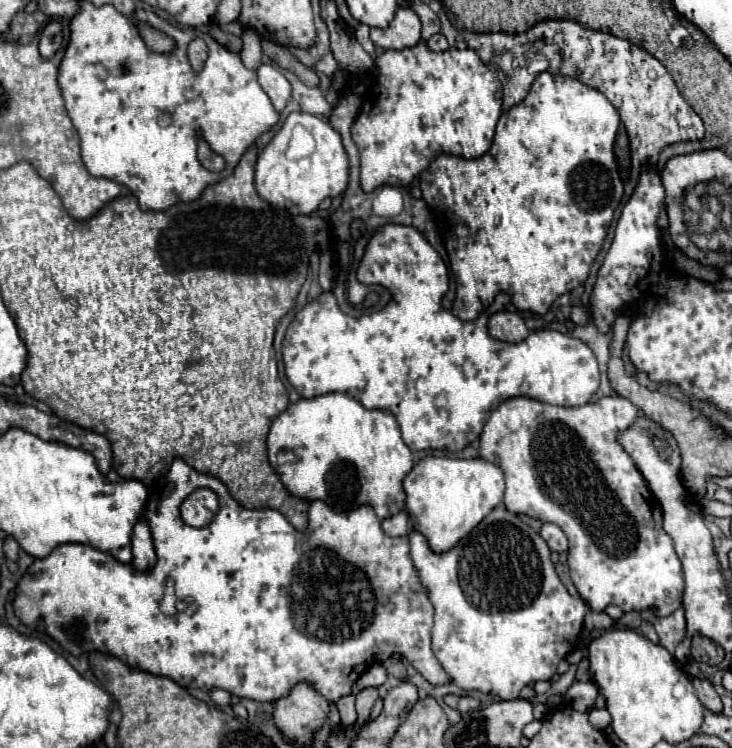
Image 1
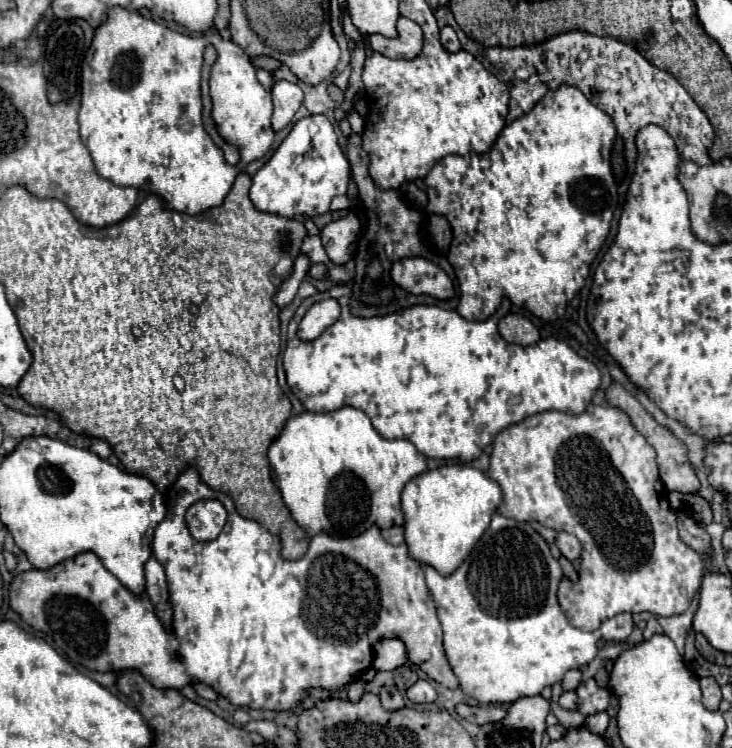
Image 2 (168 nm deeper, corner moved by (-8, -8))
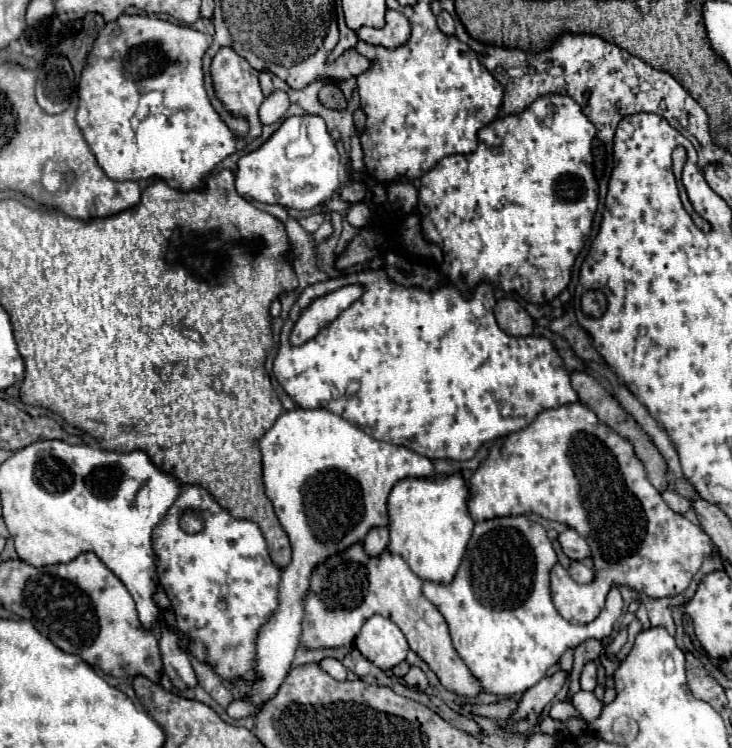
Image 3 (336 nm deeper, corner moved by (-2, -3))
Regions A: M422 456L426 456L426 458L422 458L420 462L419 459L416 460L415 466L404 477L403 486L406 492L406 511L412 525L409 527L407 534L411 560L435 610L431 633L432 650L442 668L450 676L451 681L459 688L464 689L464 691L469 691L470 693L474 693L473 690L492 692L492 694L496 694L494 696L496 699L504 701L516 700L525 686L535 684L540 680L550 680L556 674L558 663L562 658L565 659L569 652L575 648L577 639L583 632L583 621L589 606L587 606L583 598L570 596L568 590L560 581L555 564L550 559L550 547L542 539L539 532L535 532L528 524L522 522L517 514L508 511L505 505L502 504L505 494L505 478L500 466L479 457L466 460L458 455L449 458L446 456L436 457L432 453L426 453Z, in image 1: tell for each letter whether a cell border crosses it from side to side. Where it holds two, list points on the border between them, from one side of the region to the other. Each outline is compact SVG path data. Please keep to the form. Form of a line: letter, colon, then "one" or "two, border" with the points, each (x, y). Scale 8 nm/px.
A: two, border (502, 504), (494, 507), (466, 535), (445, 551), (435, 551), (423, 534), (412, 526)

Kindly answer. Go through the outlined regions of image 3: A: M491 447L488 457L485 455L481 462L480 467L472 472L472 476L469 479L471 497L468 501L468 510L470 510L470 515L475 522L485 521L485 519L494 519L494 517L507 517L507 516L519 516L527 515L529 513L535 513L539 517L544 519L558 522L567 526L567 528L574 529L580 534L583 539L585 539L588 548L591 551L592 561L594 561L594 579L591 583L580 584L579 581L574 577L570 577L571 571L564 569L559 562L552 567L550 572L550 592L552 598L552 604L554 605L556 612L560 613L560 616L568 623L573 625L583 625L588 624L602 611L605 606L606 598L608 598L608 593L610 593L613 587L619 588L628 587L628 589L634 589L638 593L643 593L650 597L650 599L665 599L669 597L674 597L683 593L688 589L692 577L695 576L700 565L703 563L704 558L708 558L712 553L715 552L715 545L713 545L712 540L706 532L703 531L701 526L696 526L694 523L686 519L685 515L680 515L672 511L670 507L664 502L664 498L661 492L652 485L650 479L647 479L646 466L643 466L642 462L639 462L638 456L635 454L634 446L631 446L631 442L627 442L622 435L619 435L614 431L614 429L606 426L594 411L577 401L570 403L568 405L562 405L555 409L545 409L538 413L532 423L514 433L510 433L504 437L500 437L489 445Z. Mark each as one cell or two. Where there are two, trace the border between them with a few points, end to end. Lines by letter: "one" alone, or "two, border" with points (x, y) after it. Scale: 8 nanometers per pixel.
A: one

